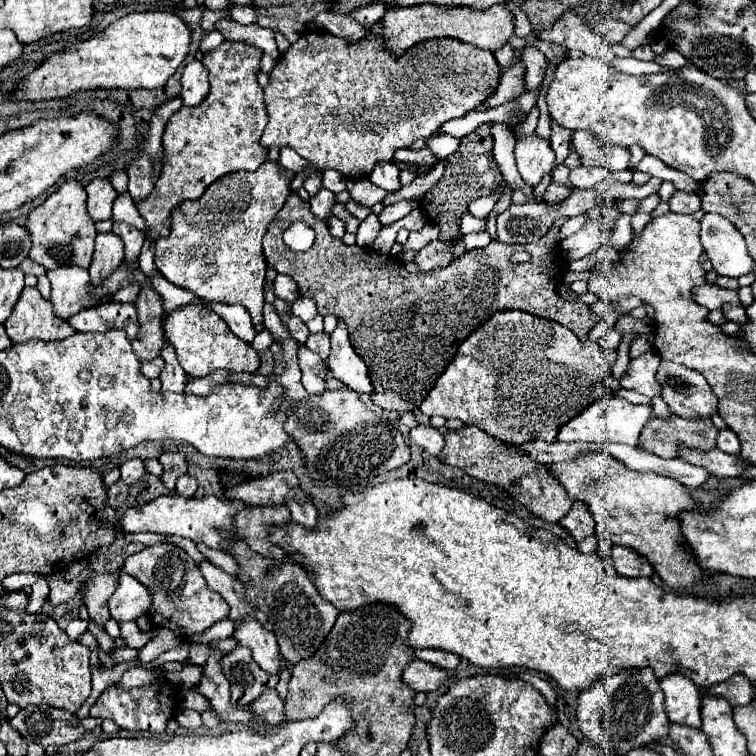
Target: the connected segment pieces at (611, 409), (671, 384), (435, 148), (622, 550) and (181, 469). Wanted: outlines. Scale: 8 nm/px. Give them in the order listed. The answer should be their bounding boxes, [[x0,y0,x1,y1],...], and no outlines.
[[558,395,652,445],[656,363,718,419],[426,135,458,159],[611,545,654,577],[158,451,186,491]]

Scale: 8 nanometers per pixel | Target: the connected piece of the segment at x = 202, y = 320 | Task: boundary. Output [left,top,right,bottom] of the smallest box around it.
[164,305,260,377]

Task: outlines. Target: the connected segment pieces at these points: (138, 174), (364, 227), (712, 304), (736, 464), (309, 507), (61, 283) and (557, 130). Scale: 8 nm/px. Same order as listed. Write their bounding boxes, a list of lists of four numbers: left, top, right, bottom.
[[128,97,182,205],[356,212,382,247],[694,285,742,309],[678,447,748,477],[286,499,318,529],[48,267,104,319],[550,119,572,165]]

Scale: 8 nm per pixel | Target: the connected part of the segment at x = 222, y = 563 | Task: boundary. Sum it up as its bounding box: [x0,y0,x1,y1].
[198,543,238,577]

